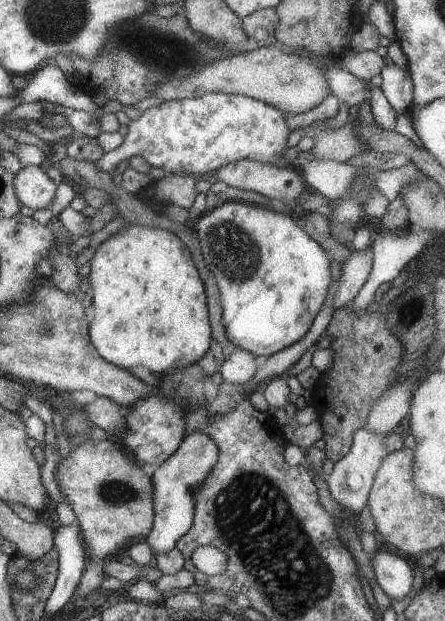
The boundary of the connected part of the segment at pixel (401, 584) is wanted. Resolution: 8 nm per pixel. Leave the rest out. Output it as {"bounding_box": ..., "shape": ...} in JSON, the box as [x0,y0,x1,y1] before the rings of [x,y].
{"bounding_box":[371,548,415,599],"shape":[[[377,548],[372,554],[371,565],[377,583],[391,598],[402,599],[412,588],[415,567],[409,560]]]}

